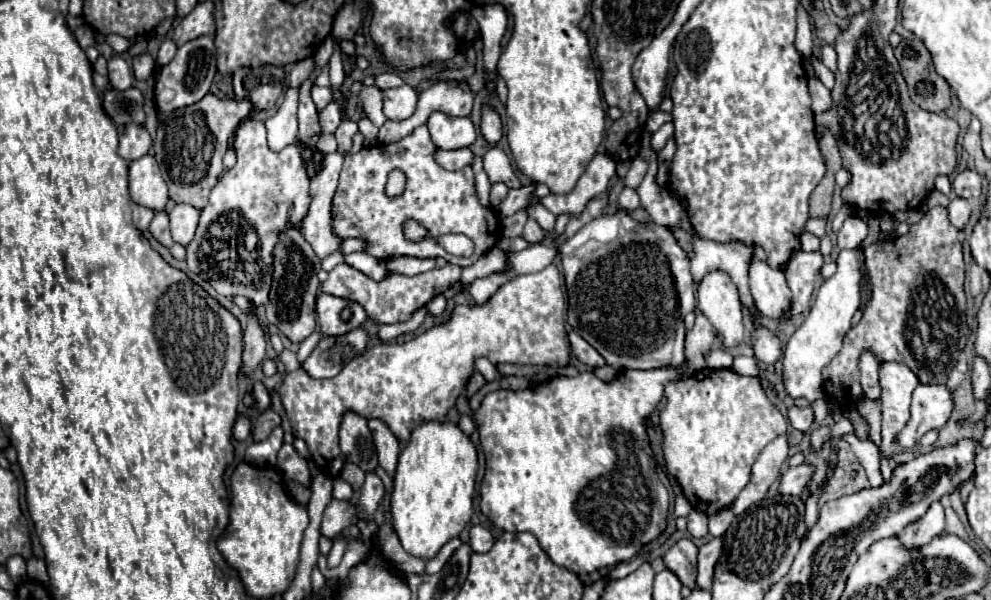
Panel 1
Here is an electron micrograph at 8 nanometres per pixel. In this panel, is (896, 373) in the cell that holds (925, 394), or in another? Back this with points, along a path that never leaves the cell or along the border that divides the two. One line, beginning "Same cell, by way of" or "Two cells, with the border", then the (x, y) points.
Two cells, with the border (898, 448), (896, 443), (897, 436), (901, 433), (901, 430), (905, 429), (907, 422), (910, 420), (913, 392), (917, 386), (920, 386), (920, 383)

